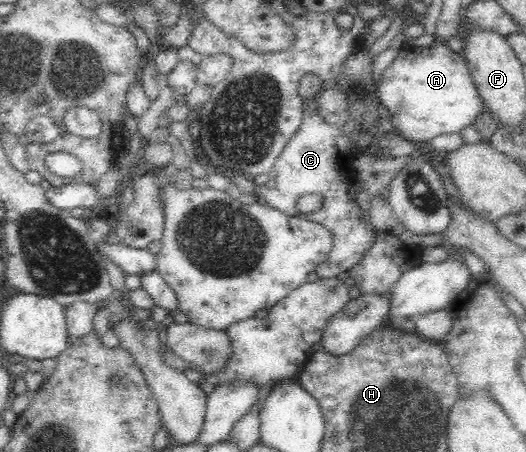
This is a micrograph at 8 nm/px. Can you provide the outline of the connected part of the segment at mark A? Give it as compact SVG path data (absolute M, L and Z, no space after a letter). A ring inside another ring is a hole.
M435 41L426 48L416 48L416 50L402 48L400 54L398 53L390 65L382 71L376 86L380 103L390 113L395 132L416 145L432 140L438 134L459 133L462 128L470 126L486 110L486 105L480 99L476 85L472 82L468 65L464 64L460 52L452 51L444 42Z

